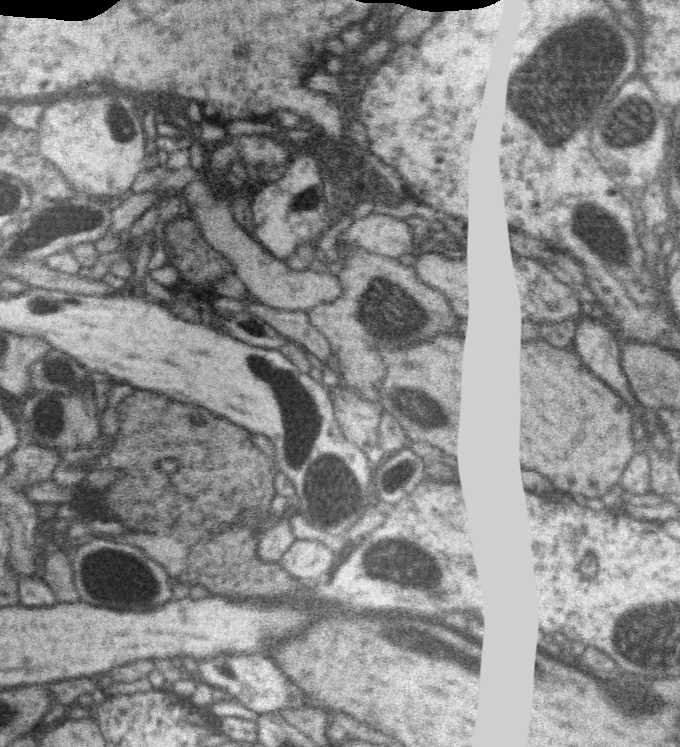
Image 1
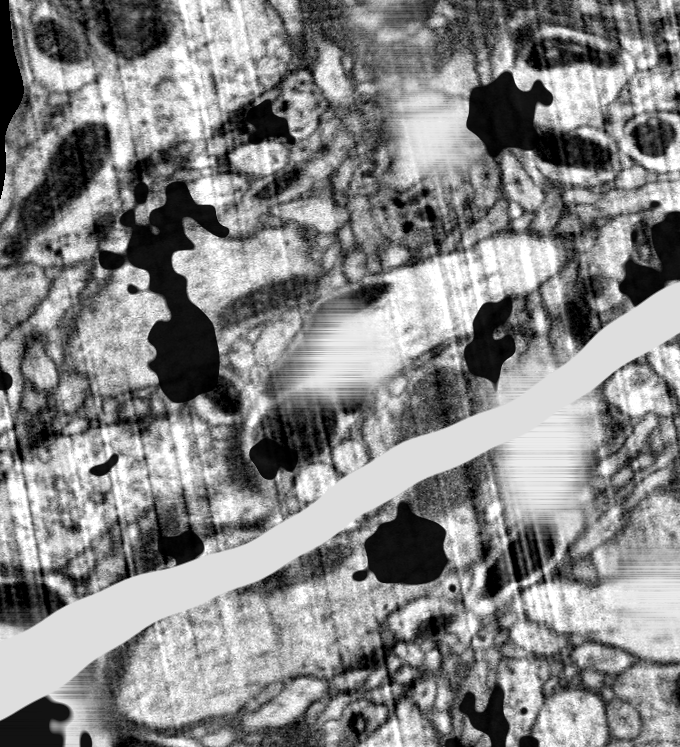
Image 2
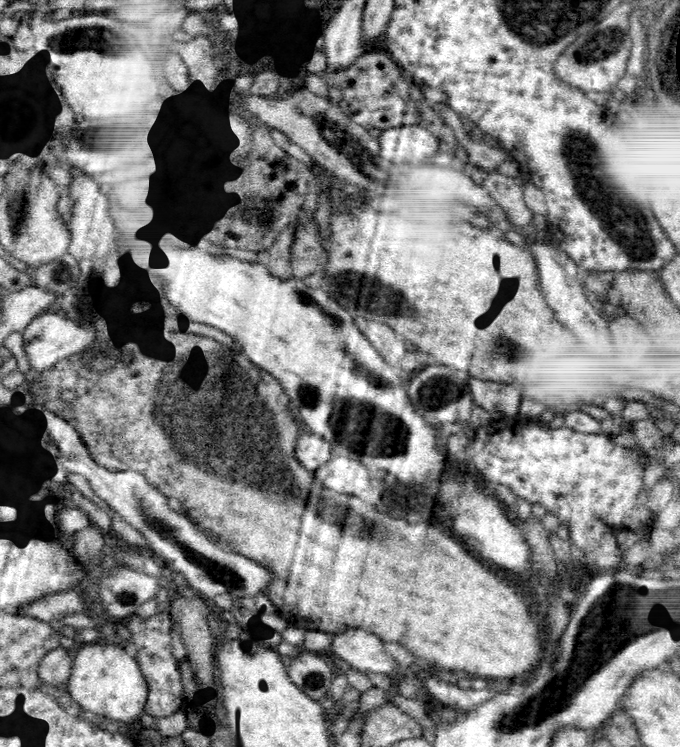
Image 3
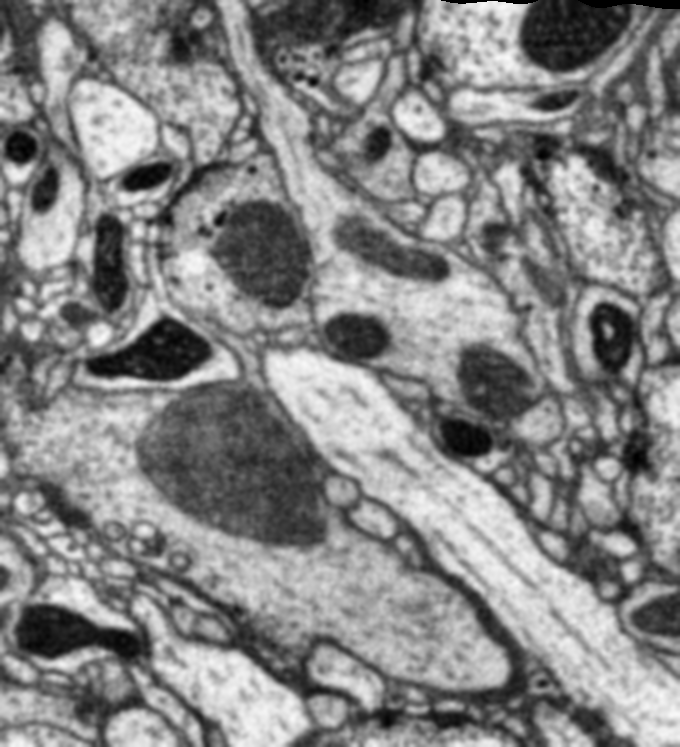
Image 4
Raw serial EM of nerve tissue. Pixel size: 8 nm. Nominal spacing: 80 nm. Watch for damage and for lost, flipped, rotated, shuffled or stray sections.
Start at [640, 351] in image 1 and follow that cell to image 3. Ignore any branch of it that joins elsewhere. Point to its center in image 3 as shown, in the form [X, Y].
[641, 294]

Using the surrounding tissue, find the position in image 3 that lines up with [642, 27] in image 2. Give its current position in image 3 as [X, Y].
[28, 8]

